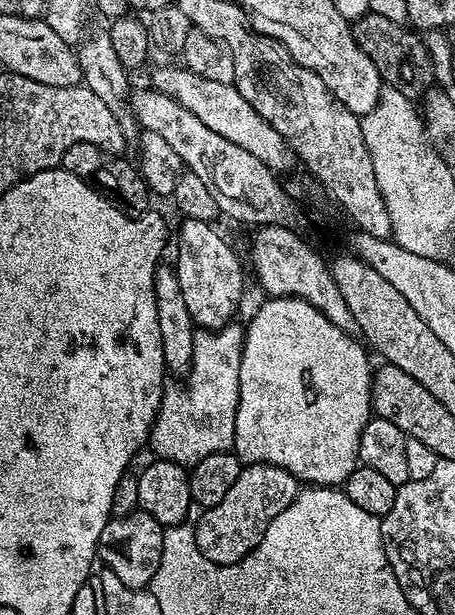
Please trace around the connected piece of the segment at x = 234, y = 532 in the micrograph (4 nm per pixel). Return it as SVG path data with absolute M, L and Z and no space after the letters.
M246 465L225 499L217 502L217 506L202 509L199 520L194 521L203 556L215 564L240 564L261 542L265 530L269 530L269 522L293 503L300 490L300 481L289 470L281 470L281 466Z

